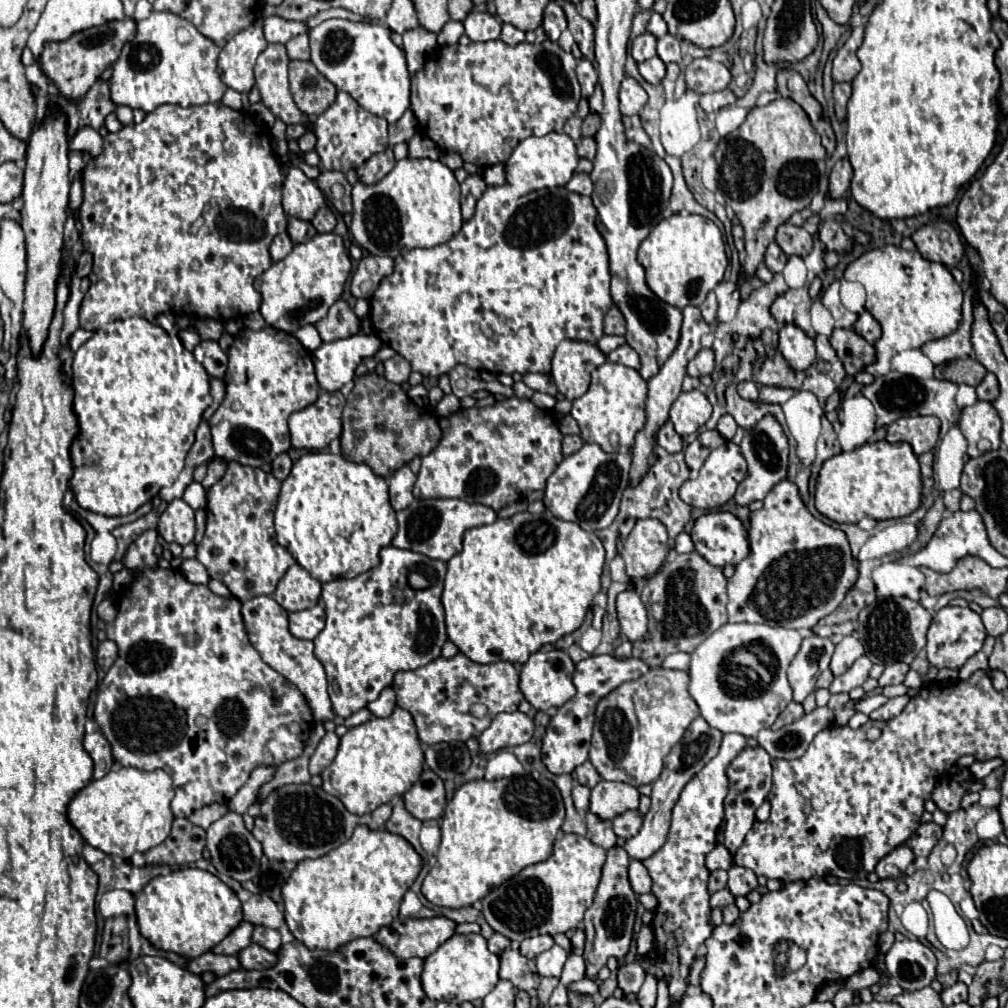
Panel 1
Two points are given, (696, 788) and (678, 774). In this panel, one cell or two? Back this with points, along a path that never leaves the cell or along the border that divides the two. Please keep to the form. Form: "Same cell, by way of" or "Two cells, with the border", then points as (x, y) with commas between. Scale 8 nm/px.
Two cells, with the border (653, 855), (660, 850), (667, 840), (672, 810), (684, 786), (718, 754), (723, 734)

